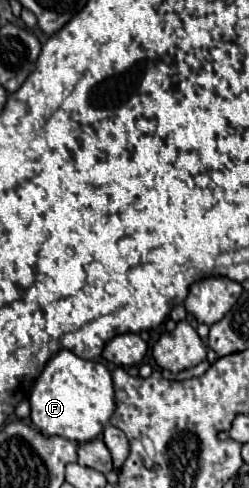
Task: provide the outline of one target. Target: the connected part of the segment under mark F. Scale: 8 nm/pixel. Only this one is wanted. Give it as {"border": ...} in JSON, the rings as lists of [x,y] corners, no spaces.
{"border":[[[61,350],[49,360],[31,390],[31,420],[43,436],[65,436],[75,442],[89,442],[103,432],[115,410],[113,380],[101,362],[91,362]]]}

